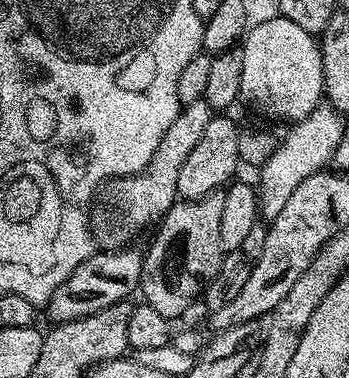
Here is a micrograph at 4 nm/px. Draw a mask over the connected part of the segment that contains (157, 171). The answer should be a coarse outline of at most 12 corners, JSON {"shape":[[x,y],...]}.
{"shape":[[185,106],[148,167],[115,180],[92,213],[103,250],[161,222],[211,116]]}

